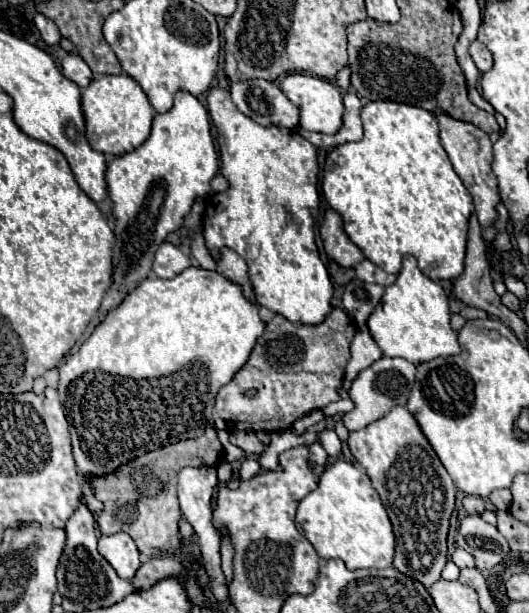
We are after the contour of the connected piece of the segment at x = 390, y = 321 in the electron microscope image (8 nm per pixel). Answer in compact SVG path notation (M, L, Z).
M413 256L403 258L403 270L397 274L393 286L385 288L381 304L367 320L367 328L383 356L405 358L413 364L423 364L439 356L455 356L461 346L457 334L449 326L451 312L445 290L427 278Z

